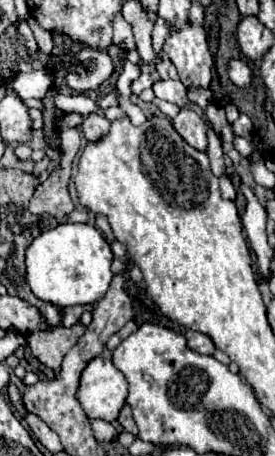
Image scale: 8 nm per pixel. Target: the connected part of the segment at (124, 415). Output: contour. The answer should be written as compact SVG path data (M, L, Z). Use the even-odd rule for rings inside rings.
M123 405L117 421L119 421L119 425L121 425L125 431L137 435L137 425L135 425L135 421L133 421L133 417L131 417L131 407L129 407L129 405Z

